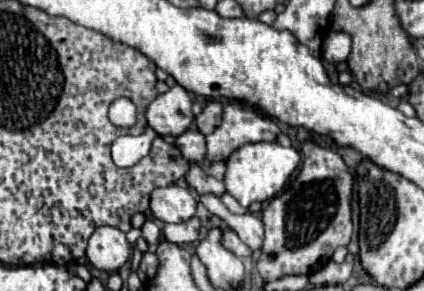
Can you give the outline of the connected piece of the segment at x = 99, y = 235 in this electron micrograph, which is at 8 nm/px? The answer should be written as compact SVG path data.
M97 227L89 239L87 257L101 271L119 271L131 257L131 245L117 227Z

